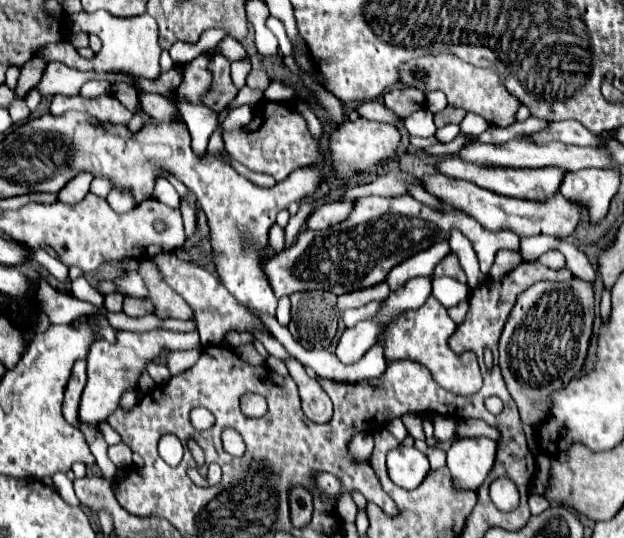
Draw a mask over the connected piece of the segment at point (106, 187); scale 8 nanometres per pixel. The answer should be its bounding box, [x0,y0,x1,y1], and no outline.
[90,178,112,198]

